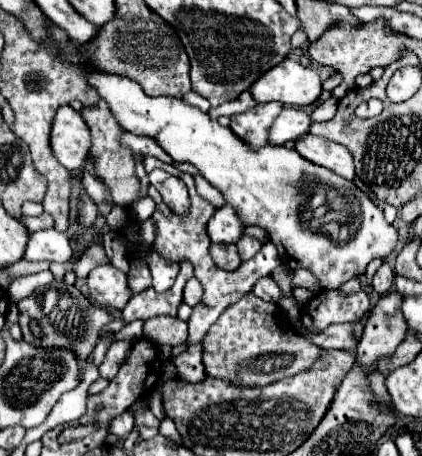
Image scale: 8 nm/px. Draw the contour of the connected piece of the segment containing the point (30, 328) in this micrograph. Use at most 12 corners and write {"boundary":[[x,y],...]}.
{"boundary":[[56,280],[54,324],[48,286],[18,302],[24,340],[68,348],[84,362],[114,320],[74,284]]}

